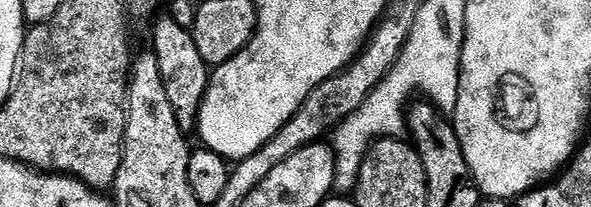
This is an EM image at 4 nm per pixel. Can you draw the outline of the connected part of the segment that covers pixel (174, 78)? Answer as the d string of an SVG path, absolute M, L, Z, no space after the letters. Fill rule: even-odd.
M175 20L156 22L153 51L163 79L165 94L173 106L179 129L185 134L194 133L199 118L199 106L207 89L209 65L201 58L201 54L197 54L194 35L188 29L186 32Z

